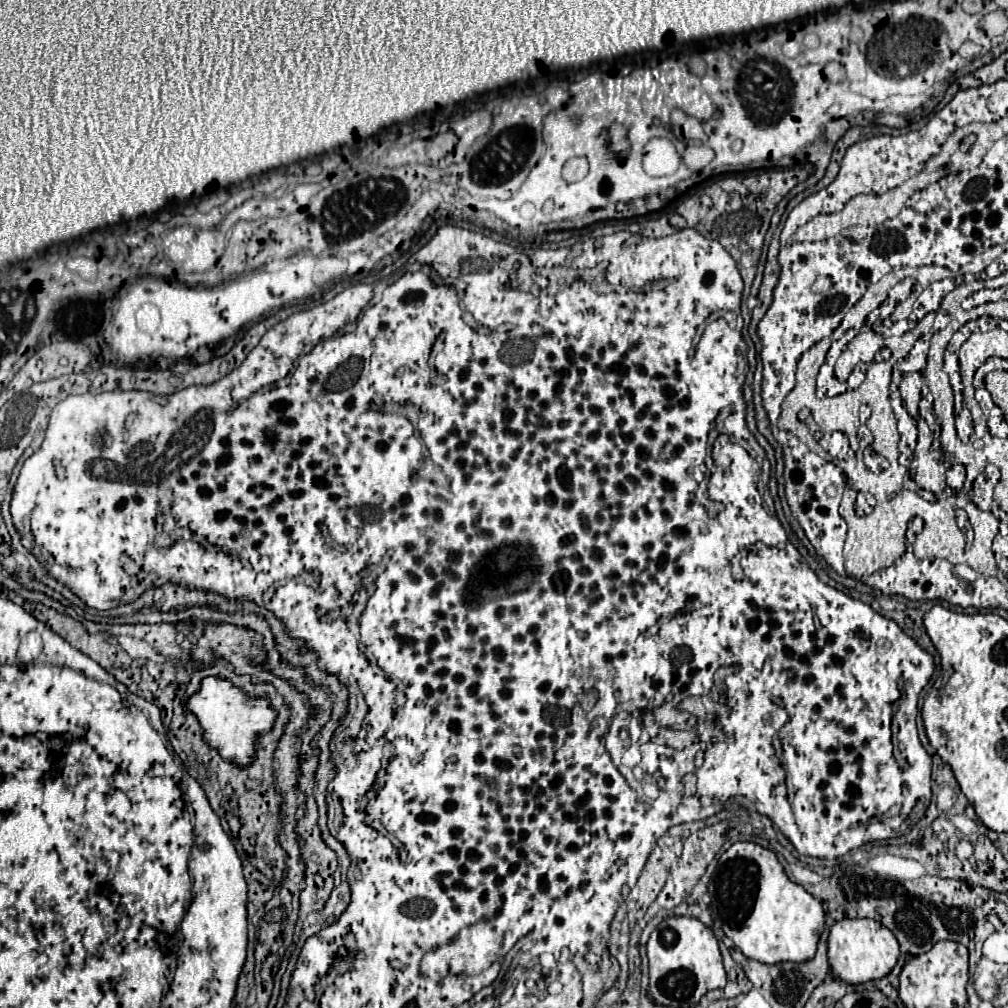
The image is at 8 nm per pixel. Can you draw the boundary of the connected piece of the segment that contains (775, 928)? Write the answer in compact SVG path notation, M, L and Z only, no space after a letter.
M737 842L719 858L717 874L713 876L715 884L715 900L717 910L723 918L723 932L727 938L735 942L735 946L751 960L763 964L779 964L779 962L807 962L817 952L817 942L825 928L825 912L821 902L817 902L811 894L803 890L803 886L793 884L777 856L757 844Z

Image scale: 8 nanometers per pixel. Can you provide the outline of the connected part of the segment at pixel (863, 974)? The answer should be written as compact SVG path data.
M845 918L835 922L829 932L829 964L835 976L847 984L863 984L869 980L885 978L899 960L899 942L881 922L875 920L851 920Z

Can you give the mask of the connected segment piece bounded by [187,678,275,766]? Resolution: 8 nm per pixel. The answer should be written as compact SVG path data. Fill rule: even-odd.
M217 678L203 680L201 692L187 700L187 710L199 718L207 742L215 746L219 754L223 754L223 758L239 766L249 764L253 760L253 740L257 732L271 730L275 718L275 712L267 706L265 700L251 700L245 694L241 694L239 688L233 688L227 680Z

